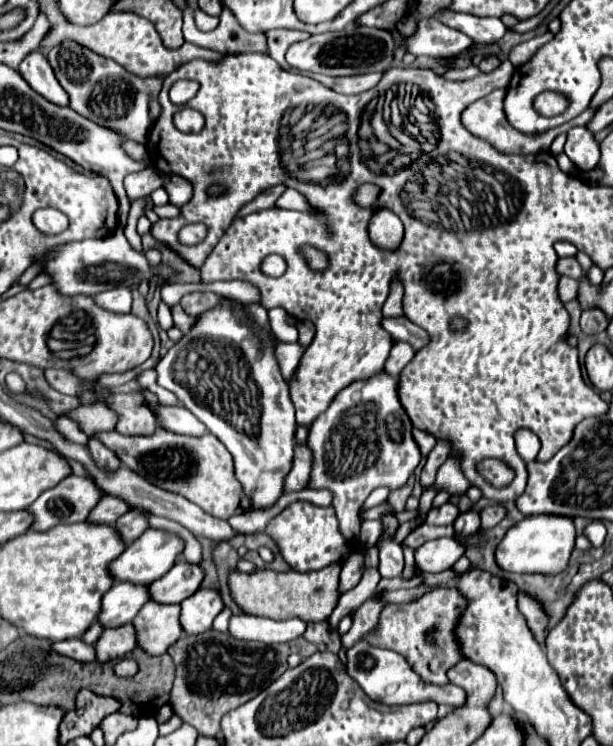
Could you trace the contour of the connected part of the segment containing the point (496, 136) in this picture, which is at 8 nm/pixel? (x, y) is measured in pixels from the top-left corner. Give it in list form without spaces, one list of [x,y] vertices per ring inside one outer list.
[[[497,89],[484,97],[484,107],[472,107],[469,106],[465,111],[463,111],[463,125],[477,137],[489,141],[495,149],[499,149],[501,153],[515,153],[515,155],[529,155],[529,153],[539,153],[539,151],[547,151],[551,141],[559,135],[559,133],[565,133],[569,131],[571,127],[577,127],[577,125],[585,125],[593,115],[595,111],[593,109],[585,109],[579,117],[555,127],[555,129],[549,129],[545,133],[521,133],[517,129],[513,129],[509,125],[509,121],[505,119],[505,113],[503,113],[503,101],[506,96],[506,89]]]

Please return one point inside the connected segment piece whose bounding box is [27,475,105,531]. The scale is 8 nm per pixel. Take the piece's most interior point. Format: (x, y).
(72, 500)

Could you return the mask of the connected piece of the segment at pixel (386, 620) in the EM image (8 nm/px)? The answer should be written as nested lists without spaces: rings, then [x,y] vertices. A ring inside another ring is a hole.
[[[437,589],[423,595],[415,603],[391,605],[381,611],[377,629],[367,633],[363,639],[375,647],[391,649],[403,655],[413,669],[427,681],[435,685],[447,683],[447,669],[461,661],[459,647],[455,645],[455,621],[465,609],[465,601],[457,589]]]

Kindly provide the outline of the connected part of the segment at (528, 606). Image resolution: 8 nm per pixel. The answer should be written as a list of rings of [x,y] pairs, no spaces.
[[[519,593],[519,611],[525,615],[527,625],[533,631],[535,639],[539,643],[545,643],[545,637],[547,637],[547,615],[541,609],[541,605],[533,597],[529,597],[525,593]]]

